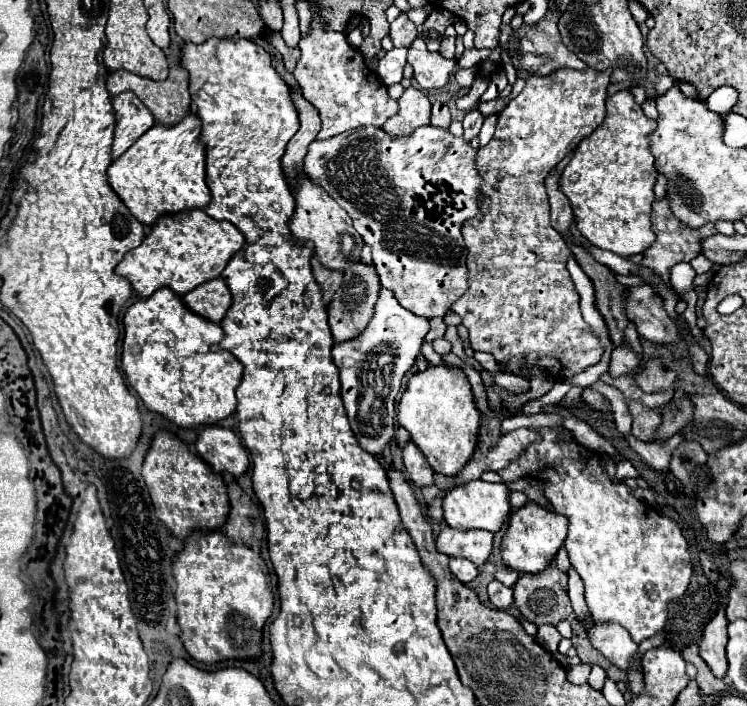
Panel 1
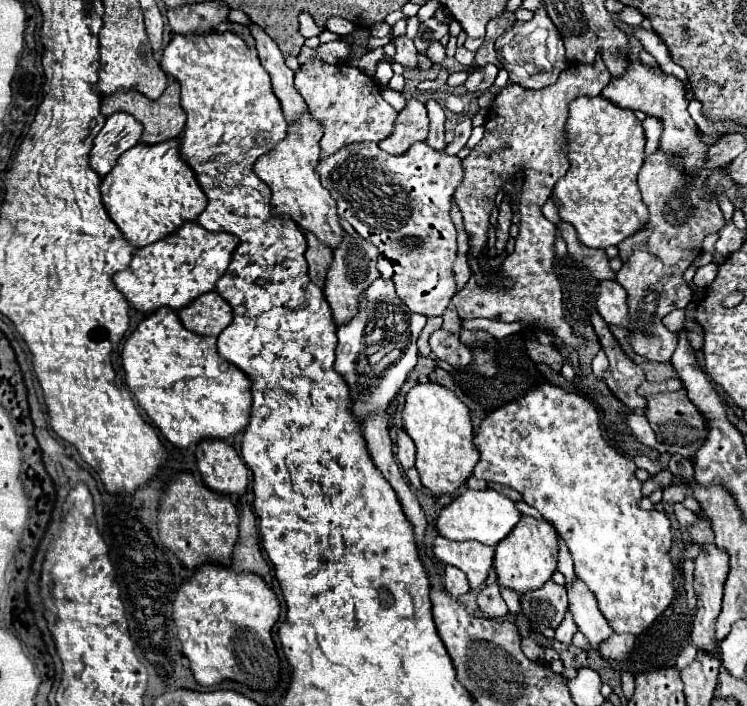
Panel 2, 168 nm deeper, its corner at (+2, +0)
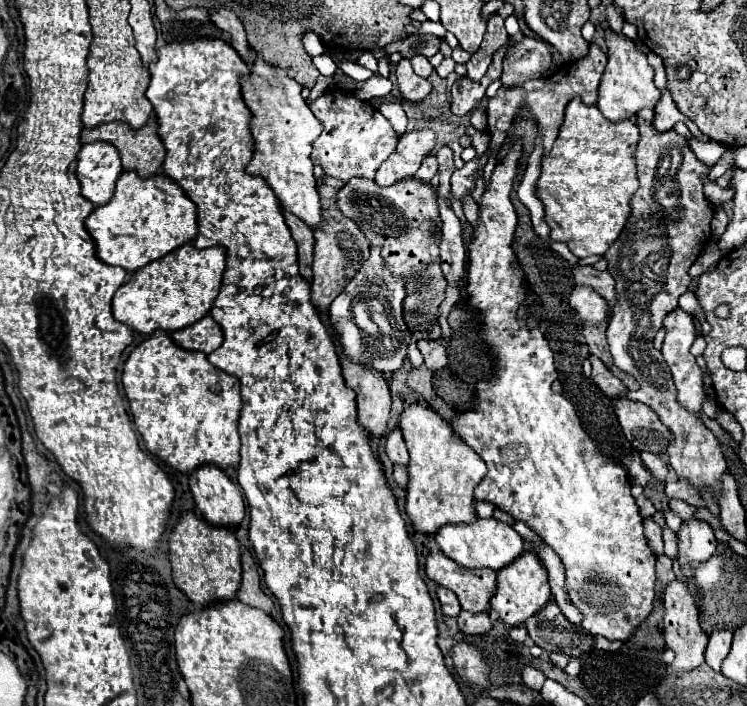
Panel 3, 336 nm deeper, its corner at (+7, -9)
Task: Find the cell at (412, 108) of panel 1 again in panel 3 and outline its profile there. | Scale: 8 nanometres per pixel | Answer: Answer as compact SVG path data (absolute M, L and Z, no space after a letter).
M432 129L406 131L398 139L396 151L376 171L376 177L374 177L376 183L390 185L390 183L396 183L398 179L404 179L406 175L414 175L422 159L432 151L434 143L436 143L436 137Z

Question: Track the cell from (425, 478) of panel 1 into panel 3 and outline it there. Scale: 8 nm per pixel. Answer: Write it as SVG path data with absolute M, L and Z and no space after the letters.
M398 427L388 435L386 455L394 465L402 465L402 467L408 465L408 451L406 451L406 445L402 439L402 431Z

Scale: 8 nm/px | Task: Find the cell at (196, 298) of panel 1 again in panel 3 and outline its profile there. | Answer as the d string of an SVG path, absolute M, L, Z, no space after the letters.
M210 315L202 317L200 321L184 327L184 329L170 333L170 337L180 347L190 349L190 351L202 351L206 355L212 353L214 349L218 349L224 341L222 327L214 319L210 319Z

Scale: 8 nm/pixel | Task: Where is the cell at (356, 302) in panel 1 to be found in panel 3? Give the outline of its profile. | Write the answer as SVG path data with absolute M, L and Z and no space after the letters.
M326 175L326 177L318 179L322 211L326 213L326 227L318 227L318 231L314 233L316 243L314 243L314 263L312 263L312 271L314 271L312 303L320 313L328 313L330 303L344 291L344 287L354 279L354 275L358 273L362 263L366 263L366 259L370 257L370 245L366 243L364 235L358 231L358 227L354 227L352 219L346 219L338 211L338 207L334 203L334 195L340 187L342 187L342 181L338 181L334 177Z

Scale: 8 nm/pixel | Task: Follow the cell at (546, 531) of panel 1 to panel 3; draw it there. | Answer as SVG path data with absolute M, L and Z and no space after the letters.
M524 551L514 563L502 567L498 571L496 581L496 593L490 599L490 607L500 615L500 619L508 625L522 625L524 619L540 611L550 601L550 585L548 585L548 571L542 563L542 559L534 551Z

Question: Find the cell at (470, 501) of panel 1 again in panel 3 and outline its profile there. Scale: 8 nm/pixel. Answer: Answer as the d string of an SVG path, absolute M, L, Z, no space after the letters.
M478 515L472 523L456 523L456 525L450 523L450 525L444 525L442 529L438 529L436 543L446 557L454 559L458 565L468 567L468 569L490 567L490 569L498 571L504 565L508 565L510 561L514 561L524 551L524 541L514 531L512 525L508 525L504 521L498 521L496 517L482 519Z

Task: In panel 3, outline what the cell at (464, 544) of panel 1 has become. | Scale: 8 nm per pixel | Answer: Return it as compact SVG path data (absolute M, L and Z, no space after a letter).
M434 551L426 559L426 575L438 585L454 589L462 609L470 613L490 609L490 597L496 591L496 573L492 569L458 567L458 563L446 559L440 551Z

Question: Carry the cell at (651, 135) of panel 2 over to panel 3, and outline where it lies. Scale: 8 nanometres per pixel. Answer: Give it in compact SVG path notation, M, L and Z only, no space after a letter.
M662 91L662 103L656 105L656 117L654 117L654 121L652 121L654 129L656 129L656 131L668 131L668 129L674 127L674 123L678 122L684 122L692 135L698 140L702 142L710 141L710 138L702 134L688 117L678 111L676 103L672 101L672 95L670 95L668 91Z

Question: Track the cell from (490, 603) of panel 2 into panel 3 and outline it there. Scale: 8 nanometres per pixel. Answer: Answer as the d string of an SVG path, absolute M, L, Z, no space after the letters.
M460 611L458 627L470 635L482 635L482 633L488 633L492 629L492 619L490 619L488 611L482 611L482 613Z

